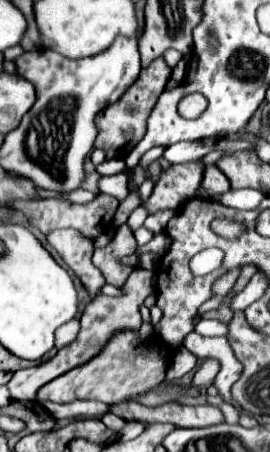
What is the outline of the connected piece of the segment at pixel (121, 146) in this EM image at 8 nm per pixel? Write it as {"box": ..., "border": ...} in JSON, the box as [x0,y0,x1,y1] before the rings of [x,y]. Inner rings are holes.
{"box":[94,58,172,158],"border":[[[156,58],[152,60],[138,76],[138,80],[122,94],[120,100],[116,100],[114,104],[106,106],[102,110],[102,114],[96,116],[96,128],[98,128],[98,136],[96,136],[96,144],[94,148],[102,148],[108,158],[118,158],[118,156],[124,156],[130,152],[128,144],[134,140],[134,146],[144,138],[146,134],[146,120],[152,112],[152,108],[156,106],[156,100],[158,96],[164,92],[164,86],[166,82],[170,80],[170,74],[172,74],[172,68],[164,62],[164,58]]]}

